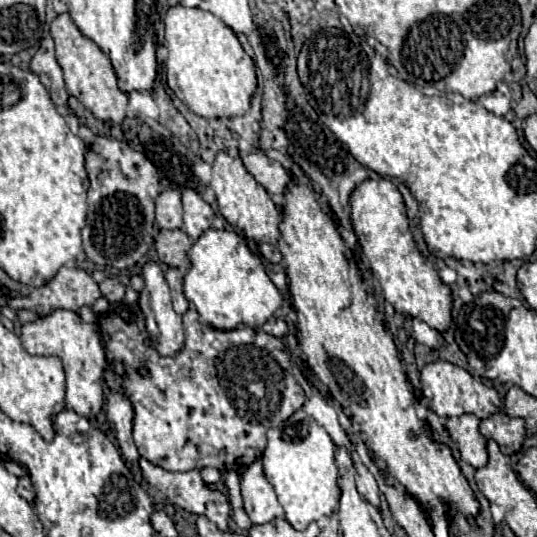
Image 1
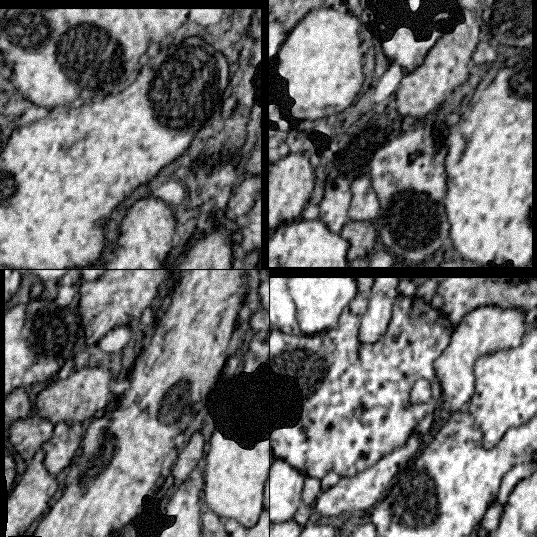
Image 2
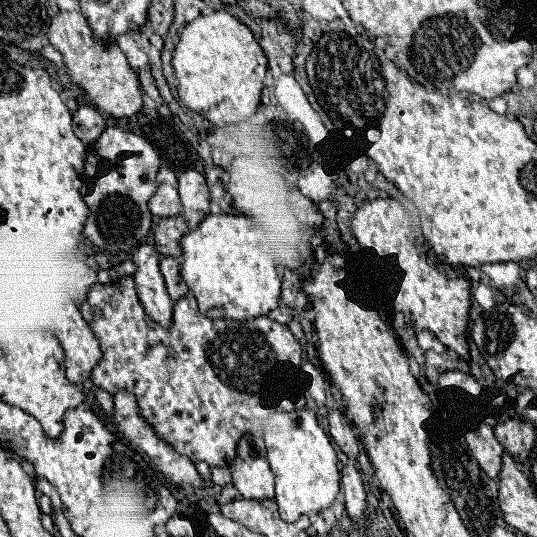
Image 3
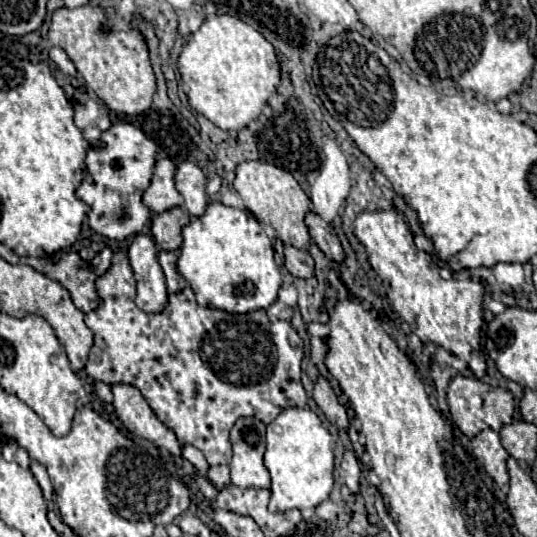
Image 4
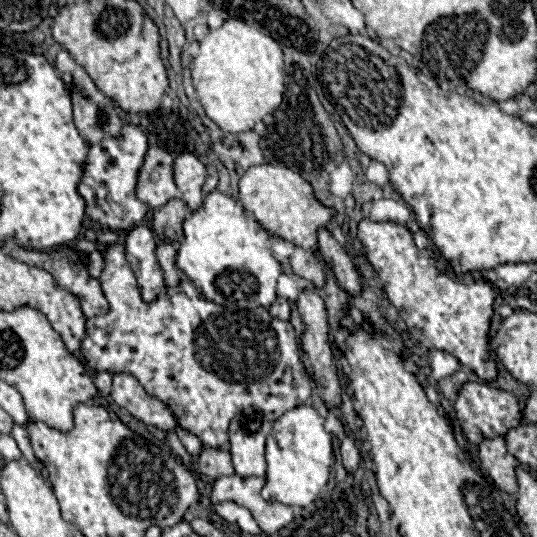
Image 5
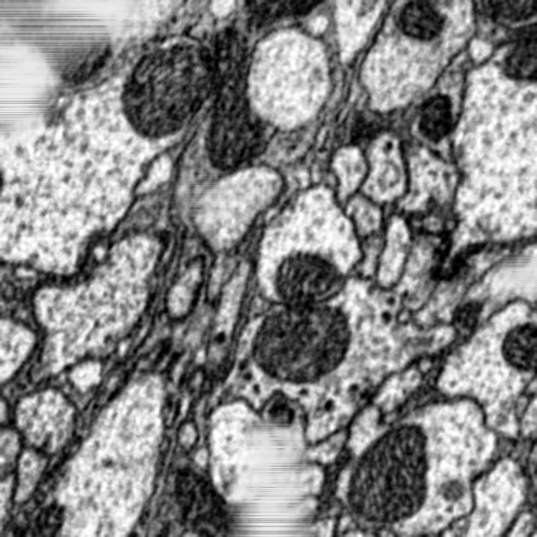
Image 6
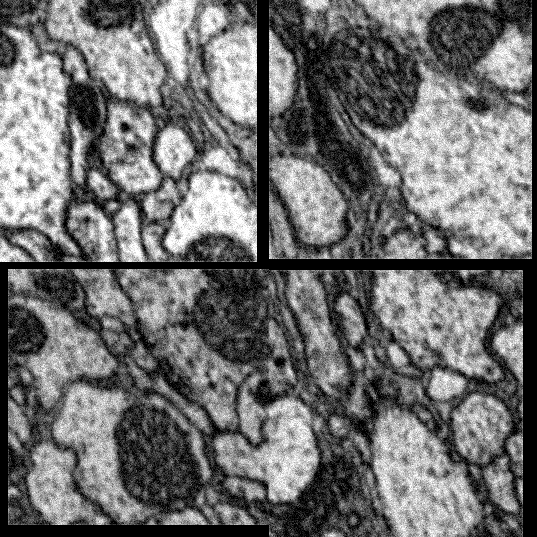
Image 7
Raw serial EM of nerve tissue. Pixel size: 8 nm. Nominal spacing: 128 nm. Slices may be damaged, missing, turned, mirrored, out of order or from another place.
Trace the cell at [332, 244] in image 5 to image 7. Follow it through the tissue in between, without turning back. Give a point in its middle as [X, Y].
[354, 328]

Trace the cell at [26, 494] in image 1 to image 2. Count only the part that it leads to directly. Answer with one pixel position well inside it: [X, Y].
[491, 519]

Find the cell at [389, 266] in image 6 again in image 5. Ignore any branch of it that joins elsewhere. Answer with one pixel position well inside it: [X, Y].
[140, 245]

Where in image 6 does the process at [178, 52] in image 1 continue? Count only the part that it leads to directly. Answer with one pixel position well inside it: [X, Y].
[289, 77]

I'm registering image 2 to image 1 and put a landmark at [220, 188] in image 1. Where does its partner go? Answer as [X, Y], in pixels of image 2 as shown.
[310, 186]

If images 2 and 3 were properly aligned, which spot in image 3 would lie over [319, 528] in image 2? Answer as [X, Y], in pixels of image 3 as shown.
[218, 519]

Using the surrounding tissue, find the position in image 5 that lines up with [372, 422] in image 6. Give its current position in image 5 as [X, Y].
[164, 422]

